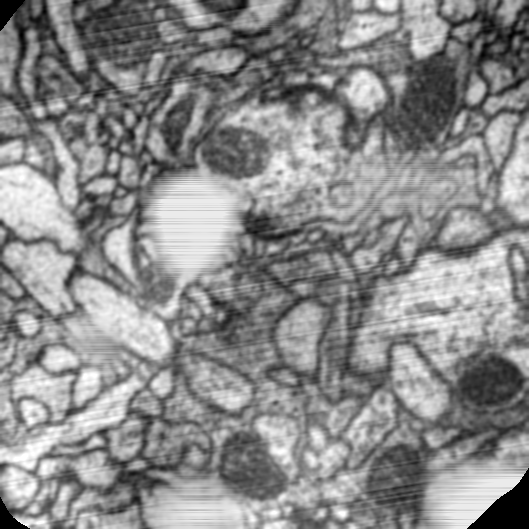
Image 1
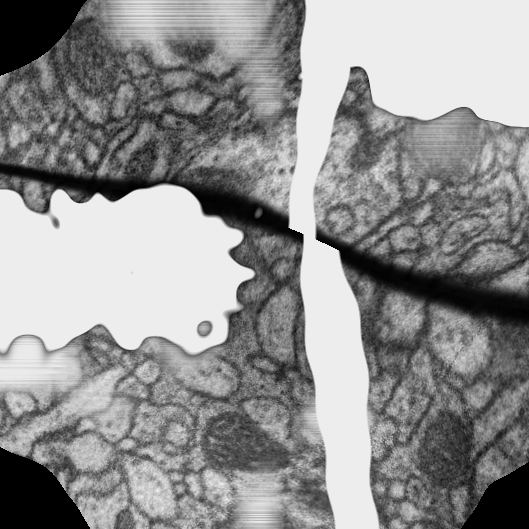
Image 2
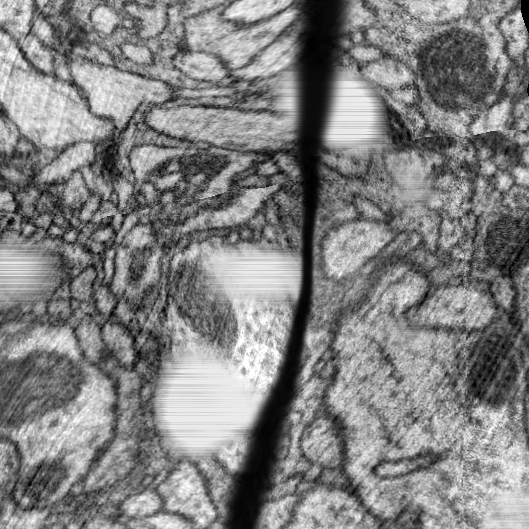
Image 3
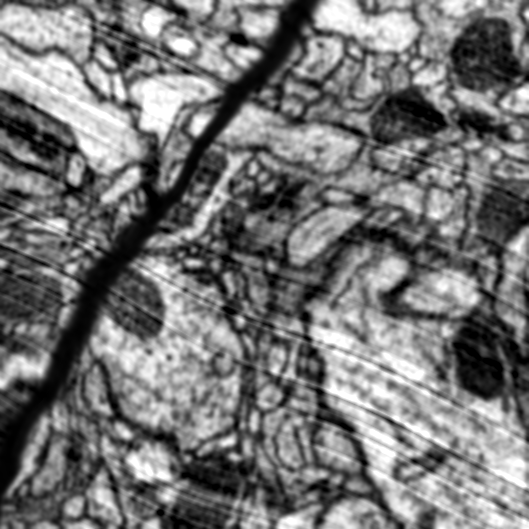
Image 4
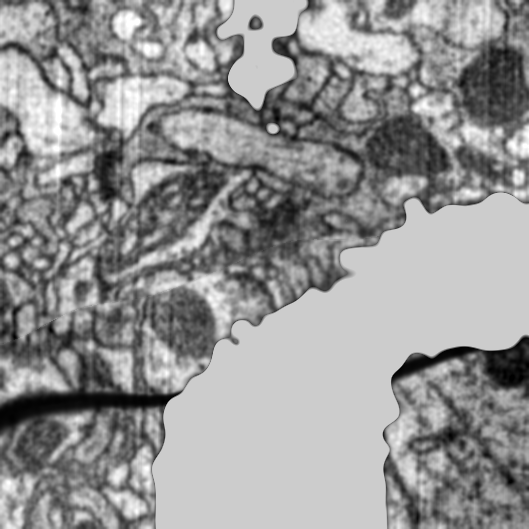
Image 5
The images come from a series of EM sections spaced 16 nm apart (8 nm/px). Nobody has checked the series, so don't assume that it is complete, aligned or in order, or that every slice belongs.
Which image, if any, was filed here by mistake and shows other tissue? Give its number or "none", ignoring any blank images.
none

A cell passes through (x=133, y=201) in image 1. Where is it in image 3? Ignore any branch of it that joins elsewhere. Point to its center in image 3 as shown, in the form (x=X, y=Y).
(x=125, y=189)

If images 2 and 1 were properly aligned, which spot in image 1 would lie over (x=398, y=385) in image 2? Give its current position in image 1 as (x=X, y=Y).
(x=357, y=415)

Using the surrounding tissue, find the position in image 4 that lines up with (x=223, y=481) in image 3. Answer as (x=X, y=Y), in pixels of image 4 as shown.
(x=130, y=487)

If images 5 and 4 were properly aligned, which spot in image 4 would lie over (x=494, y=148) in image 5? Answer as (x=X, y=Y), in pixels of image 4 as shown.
(x=486, y=106)

